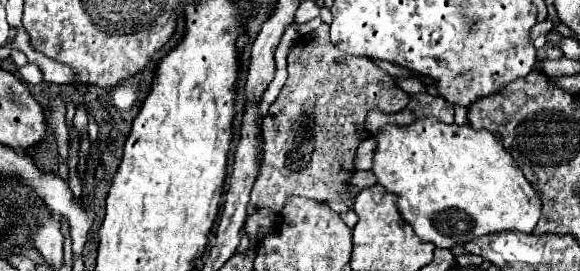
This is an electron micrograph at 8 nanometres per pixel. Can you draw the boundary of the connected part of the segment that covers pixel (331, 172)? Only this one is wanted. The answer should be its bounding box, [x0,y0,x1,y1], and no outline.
[251,24,409,212]

